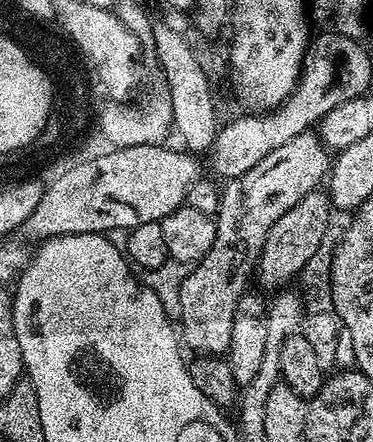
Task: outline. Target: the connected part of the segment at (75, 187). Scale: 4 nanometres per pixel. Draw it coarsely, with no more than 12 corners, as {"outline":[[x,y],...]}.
{"outline":[[149,143],[46,183],[24,243],[162,222],[200,159]]}

